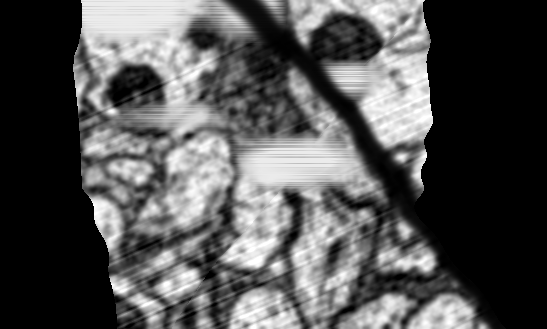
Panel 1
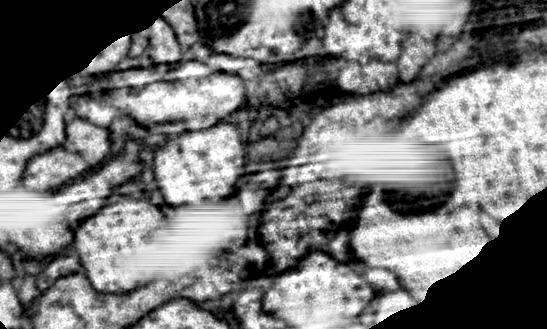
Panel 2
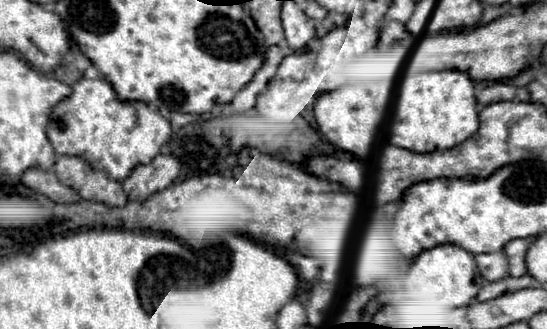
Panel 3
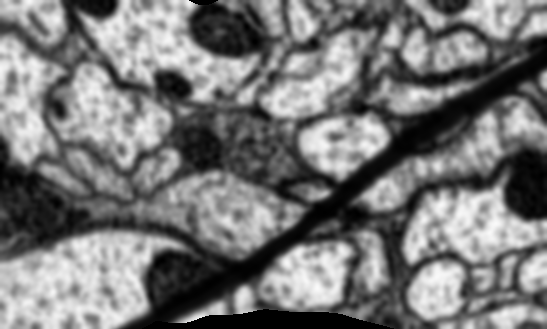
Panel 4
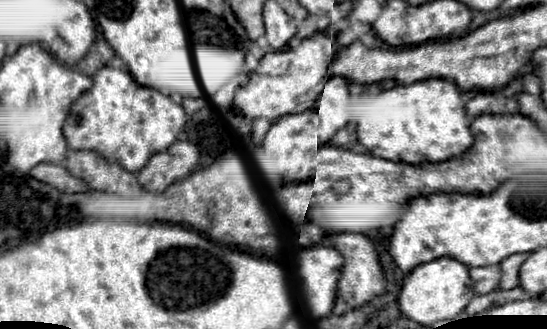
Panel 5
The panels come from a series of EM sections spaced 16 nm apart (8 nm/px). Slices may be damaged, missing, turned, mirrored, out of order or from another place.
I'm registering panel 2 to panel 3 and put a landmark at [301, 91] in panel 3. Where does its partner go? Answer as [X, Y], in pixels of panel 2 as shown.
[199, 98]

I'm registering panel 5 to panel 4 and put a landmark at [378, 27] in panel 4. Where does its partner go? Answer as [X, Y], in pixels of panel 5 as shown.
[352, 1]

